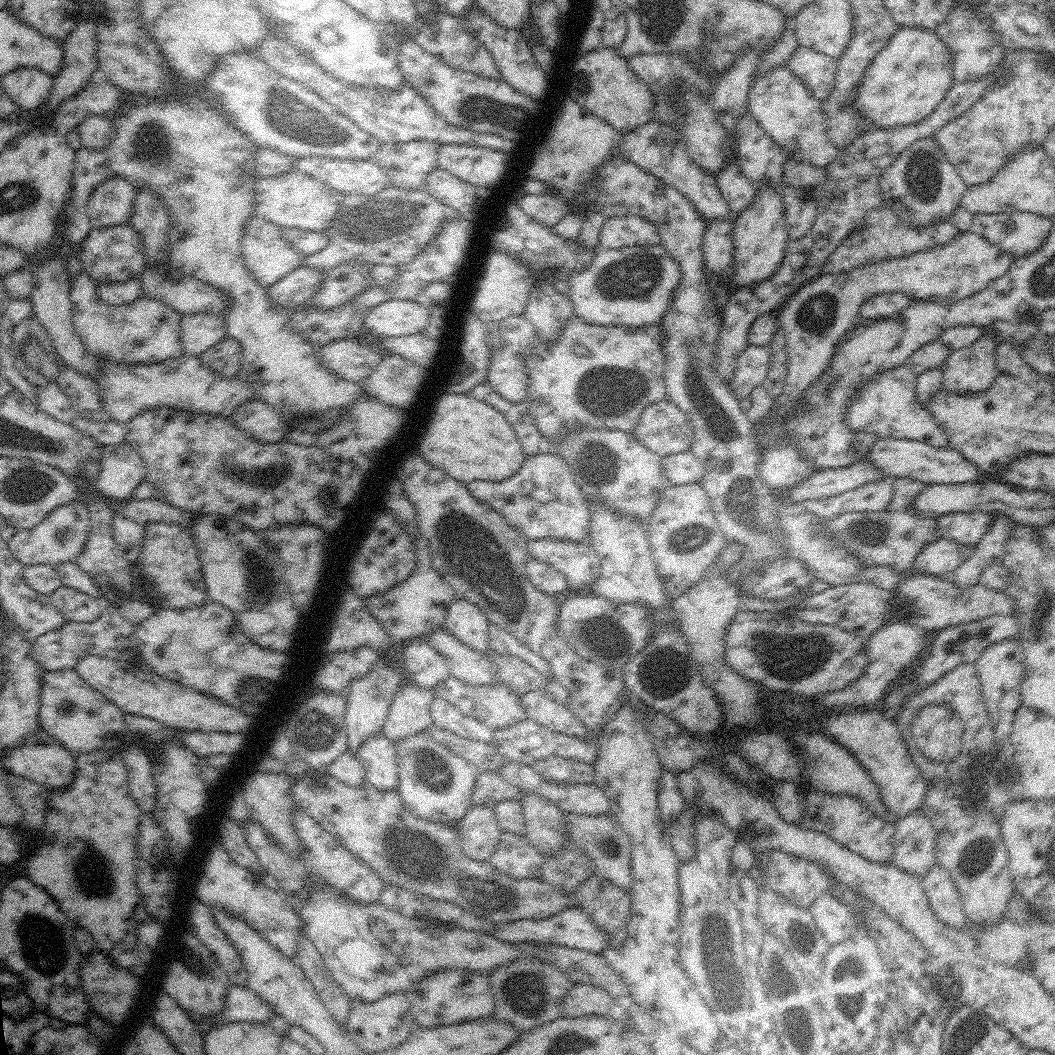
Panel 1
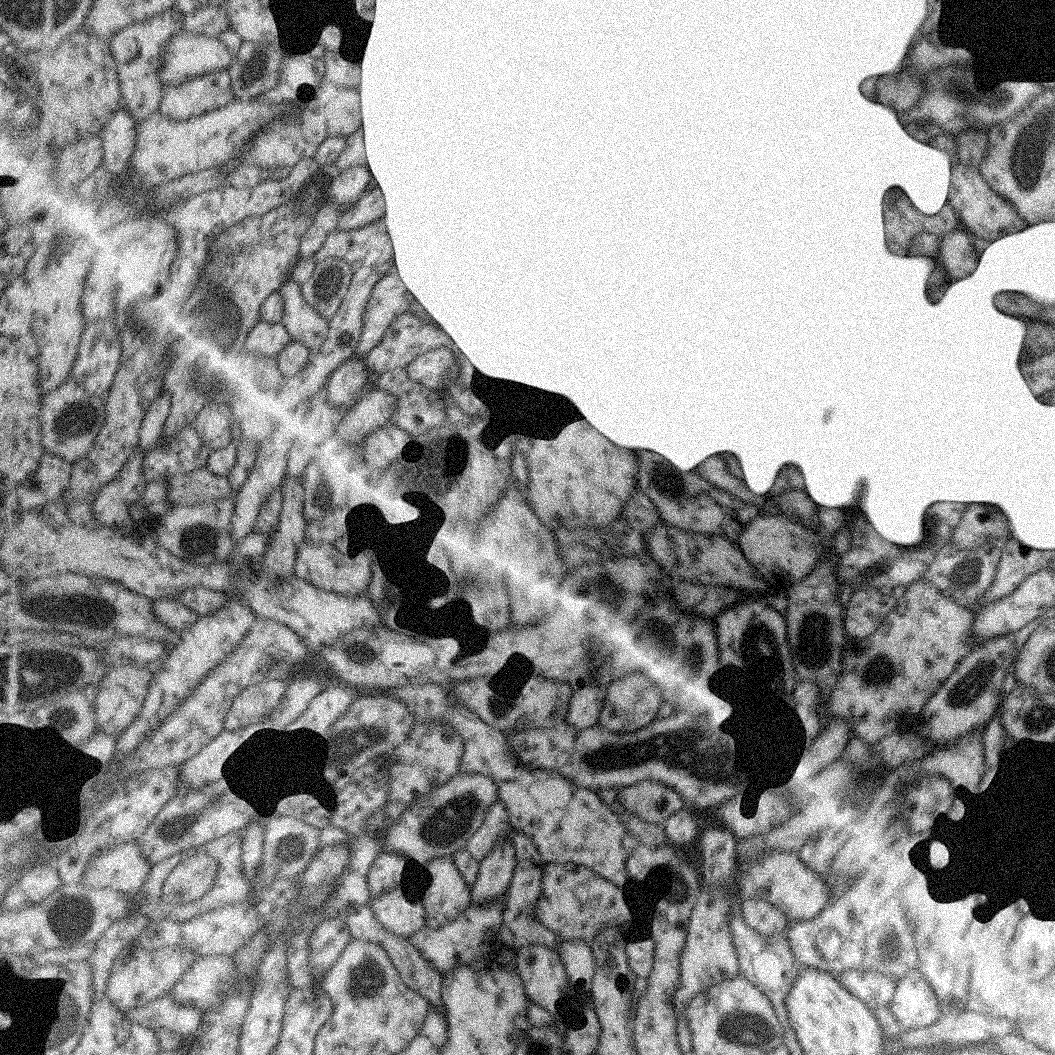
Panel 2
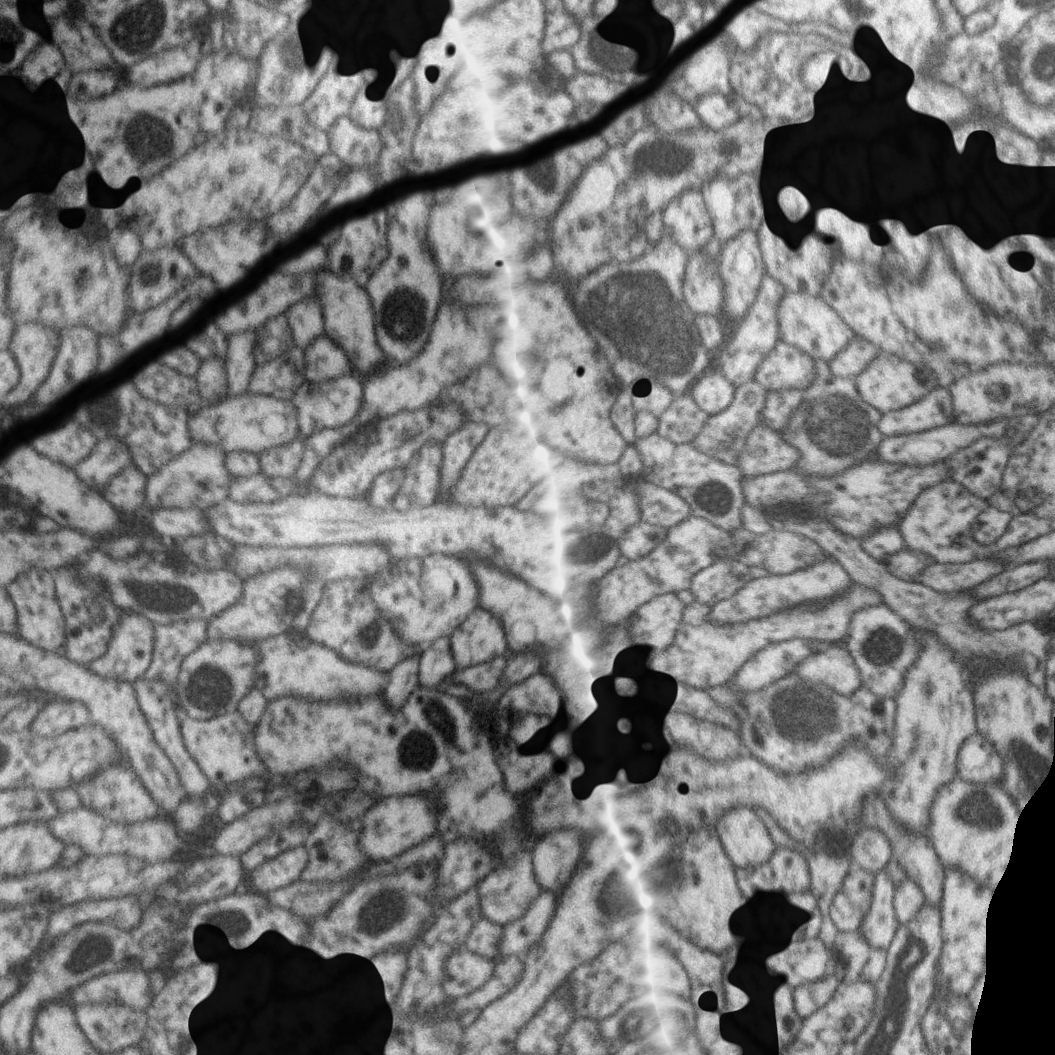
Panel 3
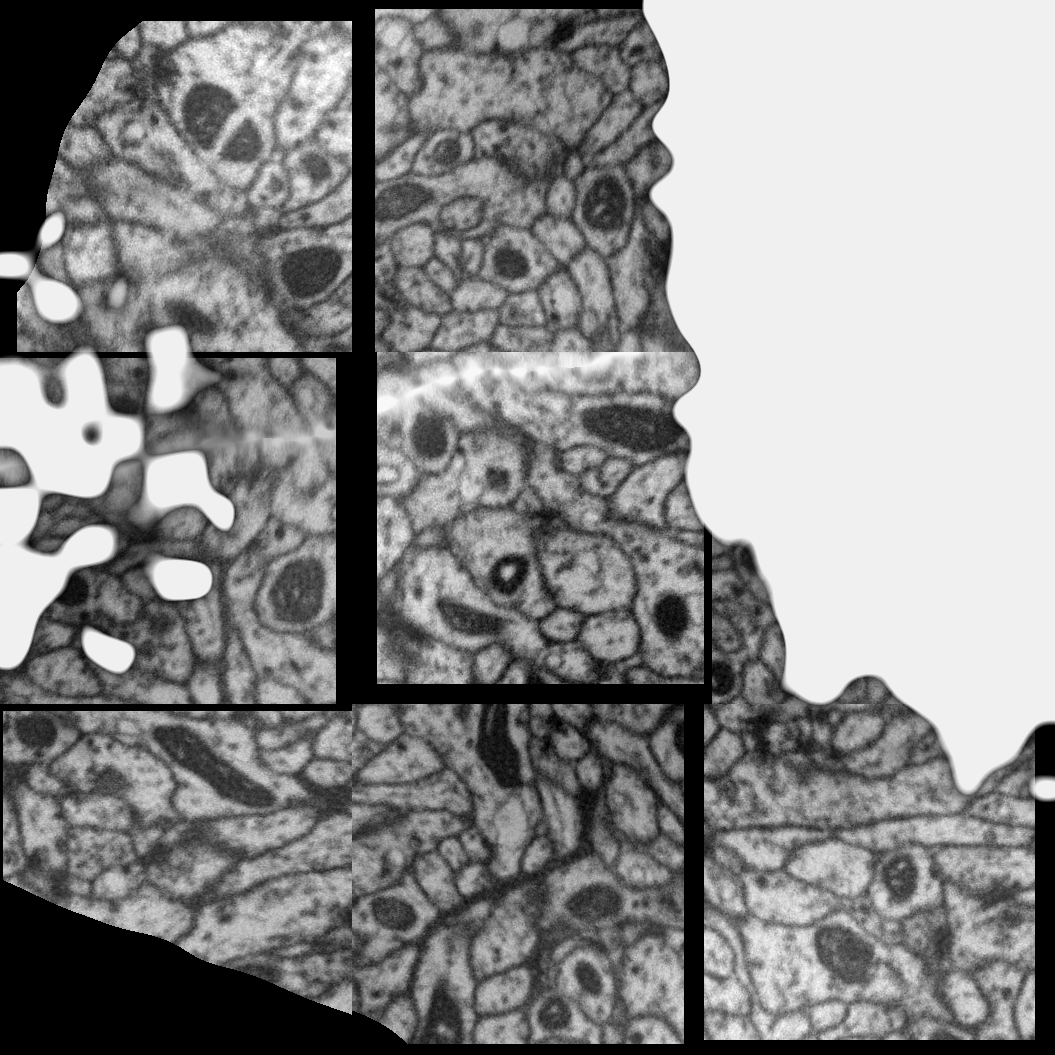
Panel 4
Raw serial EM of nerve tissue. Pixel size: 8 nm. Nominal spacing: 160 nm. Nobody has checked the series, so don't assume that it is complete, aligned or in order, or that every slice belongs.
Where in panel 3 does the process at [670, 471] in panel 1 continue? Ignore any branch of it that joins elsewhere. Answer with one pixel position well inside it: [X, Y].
[438, 661]

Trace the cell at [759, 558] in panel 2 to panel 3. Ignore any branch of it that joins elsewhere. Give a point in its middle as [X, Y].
[663, 508]

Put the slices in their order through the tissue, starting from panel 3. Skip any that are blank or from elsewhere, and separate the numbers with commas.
3, 4, 1, 2

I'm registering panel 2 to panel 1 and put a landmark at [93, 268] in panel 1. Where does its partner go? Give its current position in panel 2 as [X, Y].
[948, 233]

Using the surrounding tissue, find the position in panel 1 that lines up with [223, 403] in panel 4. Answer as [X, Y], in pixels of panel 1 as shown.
[732, 843]

